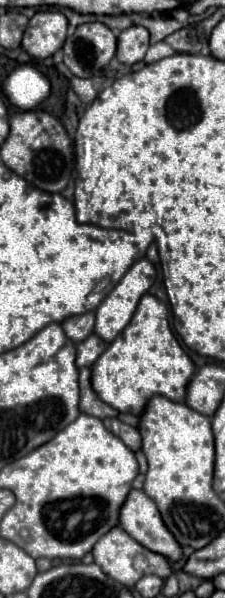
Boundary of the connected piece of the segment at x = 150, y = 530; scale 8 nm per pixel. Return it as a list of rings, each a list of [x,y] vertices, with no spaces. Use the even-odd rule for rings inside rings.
[[[131,490],[121,508],[121,528],[141,546],[165,556],[171,564],[183,556],[175,536],[167,530],[155,502],[143,490]]]

